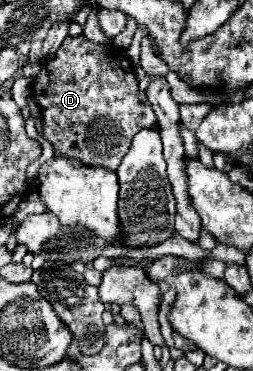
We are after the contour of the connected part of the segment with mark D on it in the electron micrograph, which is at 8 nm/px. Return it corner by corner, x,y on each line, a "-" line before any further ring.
84,34
76,38
66,36
56,56
42,62
42,70
32,82
32,94
42,108
42,136
54,146
56,158
74,158
88,166
104,166
108,170
116,170
120,164
120,154
126,154
134,134
144,126
156,126
154,110
150,110
146,94
138,88
134,66
128,54
112,44
94,44

